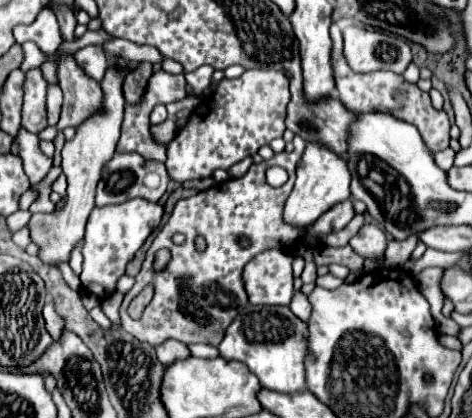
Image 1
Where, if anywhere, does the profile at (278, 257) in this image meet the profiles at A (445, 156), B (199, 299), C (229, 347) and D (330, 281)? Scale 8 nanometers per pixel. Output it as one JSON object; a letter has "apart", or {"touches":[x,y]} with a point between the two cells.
{"A":"apart","B":{"touches":[252,259]},"C":{"touches":[268,304]},"D":"apart"}

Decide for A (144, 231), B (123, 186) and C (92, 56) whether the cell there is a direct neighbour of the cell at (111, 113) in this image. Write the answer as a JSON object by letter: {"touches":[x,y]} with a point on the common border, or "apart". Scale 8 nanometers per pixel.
{"A":{"touches":[86,223]},"B":{"touches":[100,177]},"C":{"touches":[104,74]}}

